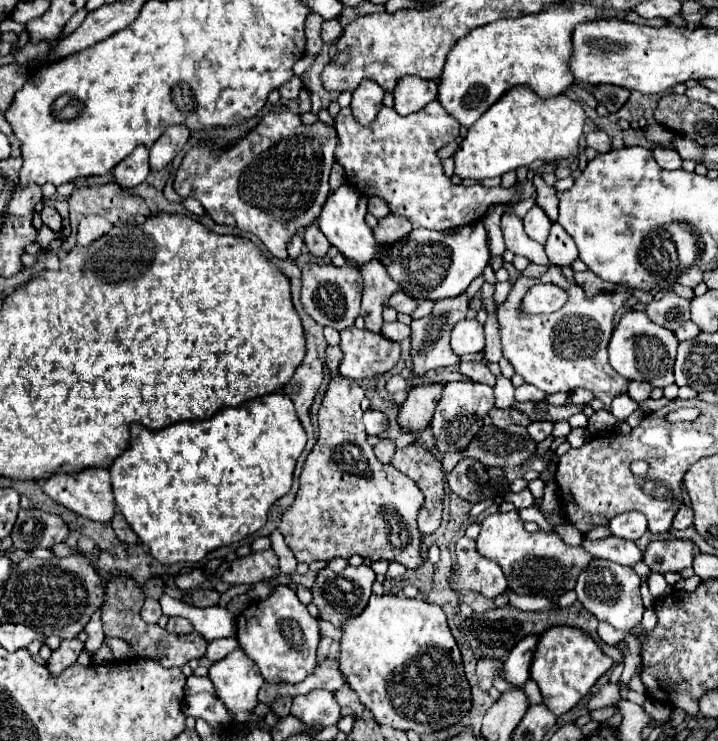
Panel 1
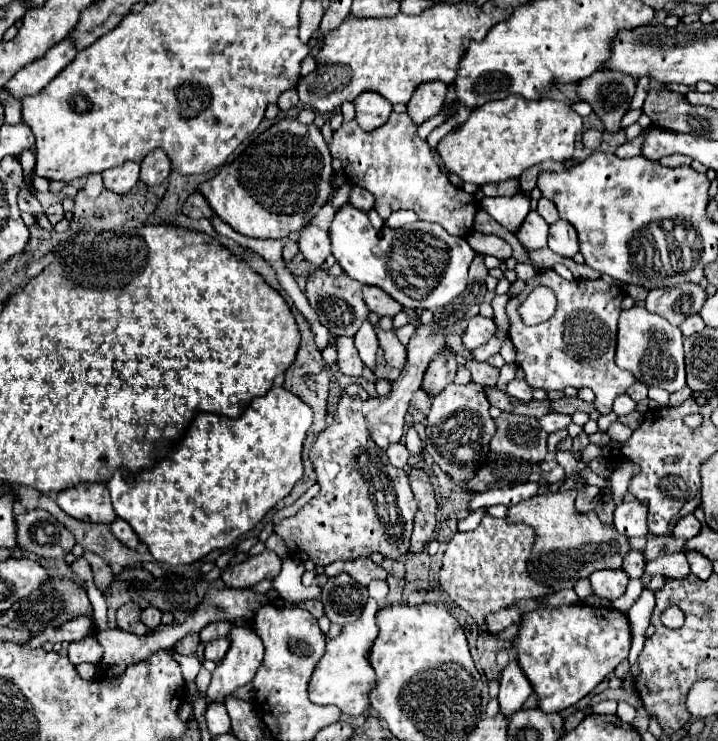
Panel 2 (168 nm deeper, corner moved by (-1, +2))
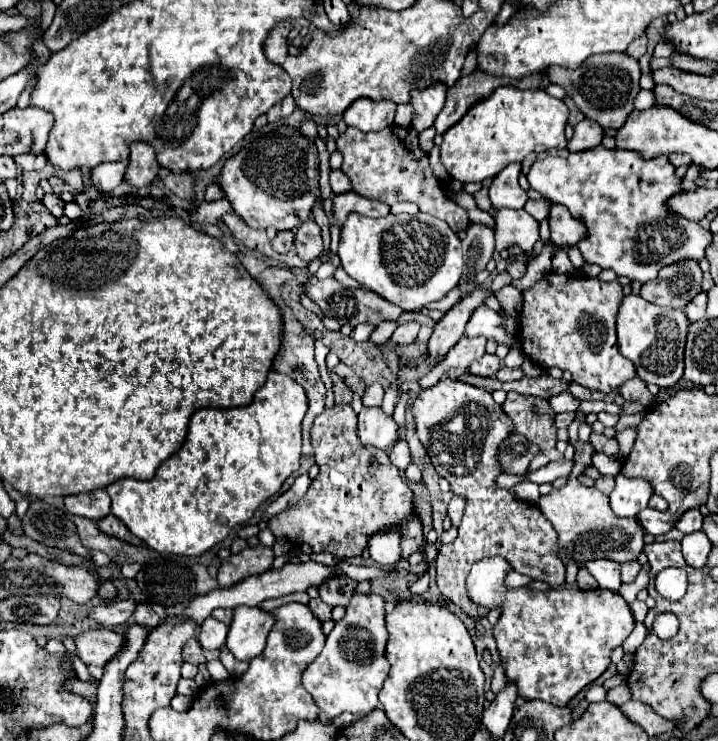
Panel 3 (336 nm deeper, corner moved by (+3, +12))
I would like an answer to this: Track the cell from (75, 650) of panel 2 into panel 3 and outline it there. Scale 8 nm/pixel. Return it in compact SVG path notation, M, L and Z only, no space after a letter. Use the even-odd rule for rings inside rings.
M109 628L83 632L75 640L81 660L85 664L95 664L95 666L105 666L107 660L113 660L113 656L121 652L123 642L125 642L123 636Z

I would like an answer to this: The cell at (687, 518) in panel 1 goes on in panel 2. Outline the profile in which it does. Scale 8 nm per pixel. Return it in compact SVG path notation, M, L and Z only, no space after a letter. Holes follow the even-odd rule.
M687 514L685 518L681 518L673 530L673 536L677 538L683 538L683 540L689 540L693 536L697 536L701 530L701 522L693 516L693 514Z

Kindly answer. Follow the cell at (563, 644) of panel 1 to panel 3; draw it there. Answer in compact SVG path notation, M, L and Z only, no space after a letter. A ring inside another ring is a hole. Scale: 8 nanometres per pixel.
M491 556L477 564L473 564L467 576L467 592L475 604L485 608L501 608L499 622L493 626L493 636L497 642L497 650L501 656L501 664L505 668L505 676L509 682L517 686L519 696L525 700L543 700L553 706L567 706L569 700L581 692L587 684L597 680L611 664L609 654L615 646L621 646L625 638L633 632L635 620L627 606L627 602L609 590L579 590L579 588L561 588L561 590L531 590L529 586L507 588L505 576L513 566L501 558Z

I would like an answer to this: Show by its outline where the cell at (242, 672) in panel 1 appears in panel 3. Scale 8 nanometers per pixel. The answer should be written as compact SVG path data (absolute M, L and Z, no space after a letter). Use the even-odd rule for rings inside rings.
M257 606L235 608L225 646L237 660L249 662L263 652L267 634L273 628L273 624L275 624L273 612L261 610Z

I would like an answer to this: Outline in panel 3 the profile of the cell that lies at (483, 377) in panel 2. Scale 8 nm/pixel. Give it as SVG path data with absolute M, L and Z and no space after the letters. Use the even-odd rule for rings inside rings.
M485 354L483 358L479 358L479 360L475 360L475 362L471 364L469 372L475 374L475 376L493 378L495 372L497 372L501 366L503 366L503 360L497 358L497 354Z

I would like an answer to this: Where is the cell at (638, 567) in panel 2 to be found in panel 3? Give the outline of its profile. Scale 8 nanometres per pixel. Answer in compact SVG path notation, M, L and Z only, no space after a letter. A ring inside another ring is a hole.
M625 562L625 564L621 564L621 582L623 582L623 584L635 582L639 570L641 570L639 562Z

